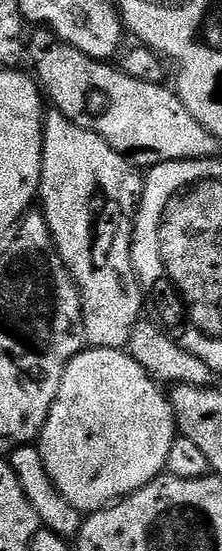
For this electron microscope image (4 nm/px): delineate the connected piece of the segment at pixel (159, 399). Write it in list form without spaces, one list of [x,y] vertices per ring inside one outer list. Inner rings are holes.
[[[97,348],[83,349],[81,354],[77,354],[68,364],[64,376],[60,380],[60,392],[48,412],[48,420],[42,425],[40,435],[40,449],[44,456],[44,464],[48,468],[48,476],[56,484],[56,488],[64,495],[72,505],[83,512],[93,512],[109,506],[125,498],[127,494],[135,494],[140,488],[144,488],[149,482],[154,481],[166,469],[168,451],[172,449],[176,437],[176,423],[174,421],[174,408],[170,404],[170,399],[164,393],[163,387],[150,377],[150,373],[125,349],[120,350],[99,350]]]

